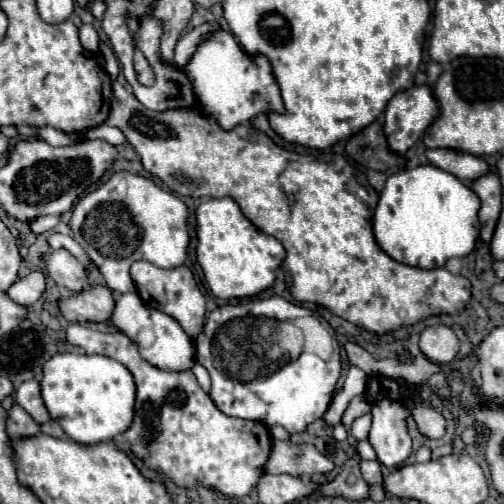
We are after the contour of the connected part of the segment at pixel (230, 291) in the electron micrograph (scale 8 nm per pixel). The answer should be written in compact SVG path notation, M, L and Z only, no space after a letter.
M207 199L197 207L197 261L213 295L221 299L253 297L275 281L275 271L285 259L283 245L259 231L229 199Z

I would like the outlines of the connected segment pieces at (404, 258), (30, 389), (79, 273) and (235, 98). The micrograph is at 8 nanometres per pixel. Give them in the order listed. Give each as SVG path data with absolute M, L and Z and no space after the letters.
M417 165L387 179L373 215L373 231L379 247L399 263L435 269L451 257L473 251L477 235L477 195L455 175L433 165Z
M25 381L19 385L19 389L15 391L15 403L19 403L37 425L47 423L51 417L45 409L45 403L41 399L41 389L39 389L39 381Z
M55 249L55 251L43 253L41 261L45 263L45 269L47 269L49 277L57 285L61 285L61 287L65 287L73 293L83 289L85 267L81 267L81 263L67 249Z
M217 29L207 33L195 53L183 67L201 111L215 119L223 131L231 131L241 123L249 123L259 115L285 113L279 85L265 55L249 55L231 31Z

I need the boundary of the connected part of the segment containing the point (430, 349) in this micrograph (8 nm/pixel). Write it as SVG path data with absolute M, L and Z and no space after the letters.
M435 325L427 327L421 333L419 349L425 357L429 357L433 363L451 363L459 353L459 339L447 325Z

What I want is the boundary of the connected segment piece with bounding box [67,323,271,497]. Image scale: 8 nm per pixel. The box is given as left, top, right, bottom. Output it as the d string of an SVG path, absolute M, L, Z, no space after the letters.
M73 323L67 327L67 341L73 345L79 345L89 355L105 355L119 363L123 363L137 385L137 399L135 399L135 417L131 427L123 433L129 451L149 469L165 475L169 481L173 481L177 487L211 487L227 497L245 497L249 491L257 485L257 479L263 473L263 467L269 457L271 449L271 437L263 423L257 421L245 421L237 417L227 417L221 413L211 397L197 385L197 379L191 371L185 373L169 373L161 371L147 361L143 361L137 353L137 347L119 331L113 333L99 333L89 327L83 327L79 323Z

